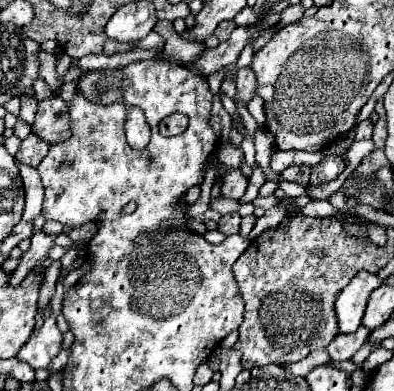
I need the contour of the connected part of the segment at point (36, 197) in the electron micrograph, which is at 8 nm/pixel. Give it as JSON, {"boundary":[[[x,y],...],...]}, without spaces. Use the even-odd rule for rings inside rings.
{"boundary":[[[18,163],[18,169],[22,173],[22,181],[24,181],[24,189],[26,189],[26,207],[24,207],[24,221],[32,221],[40,211],[42,211],[42,203],[44,203],[44,189],[40,183],[40,175],[36,169]]]}

